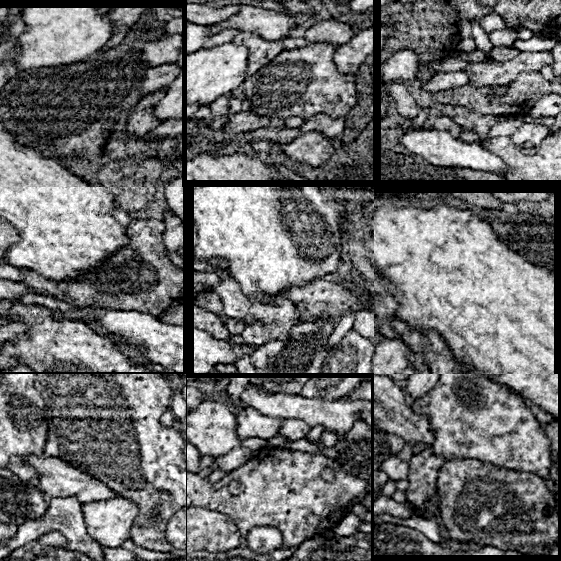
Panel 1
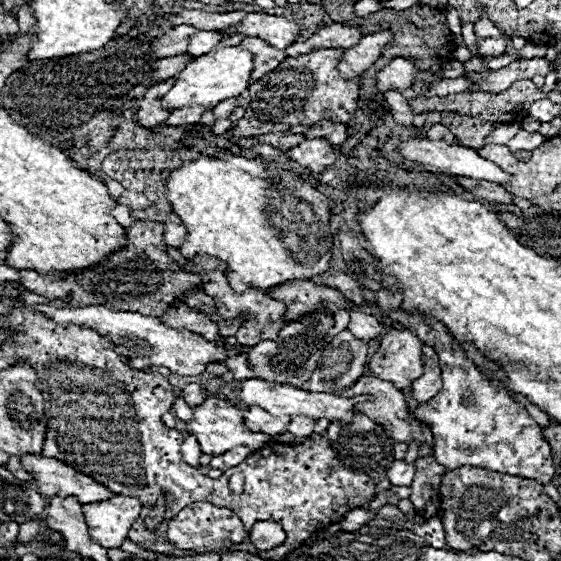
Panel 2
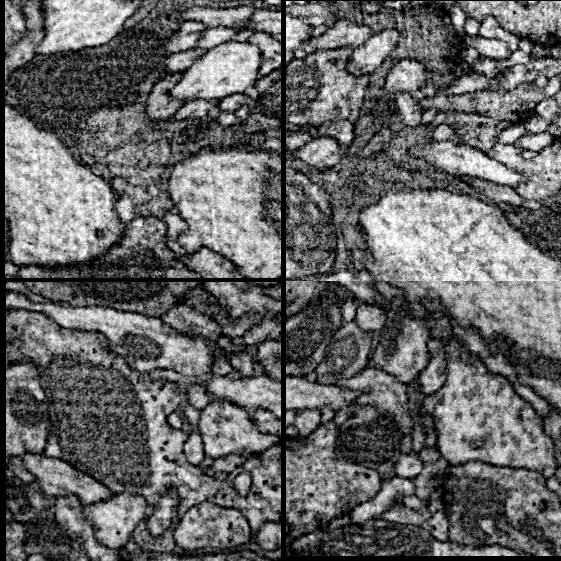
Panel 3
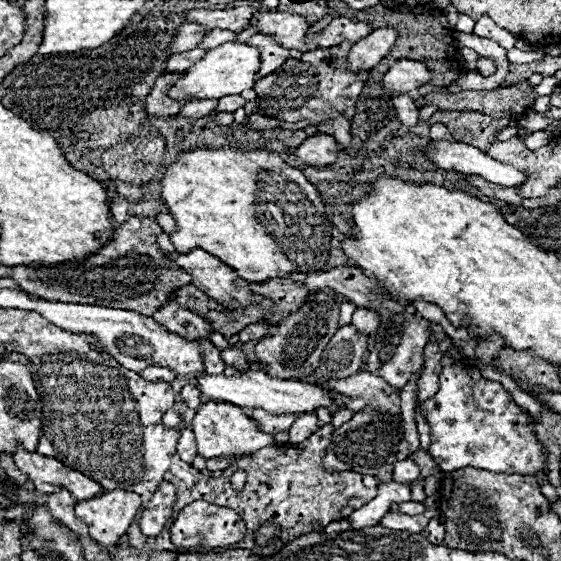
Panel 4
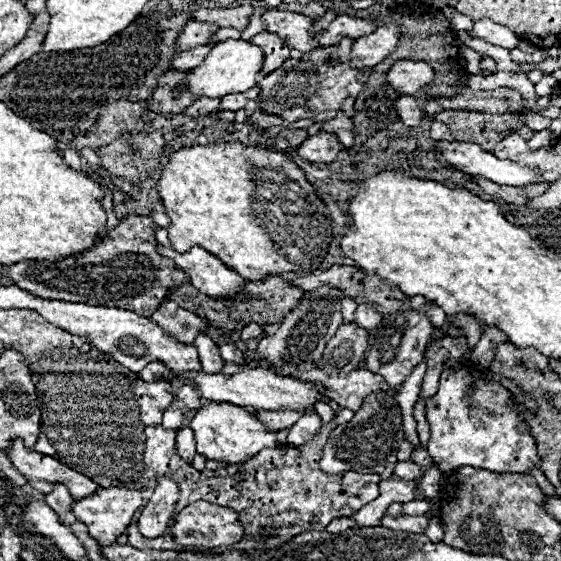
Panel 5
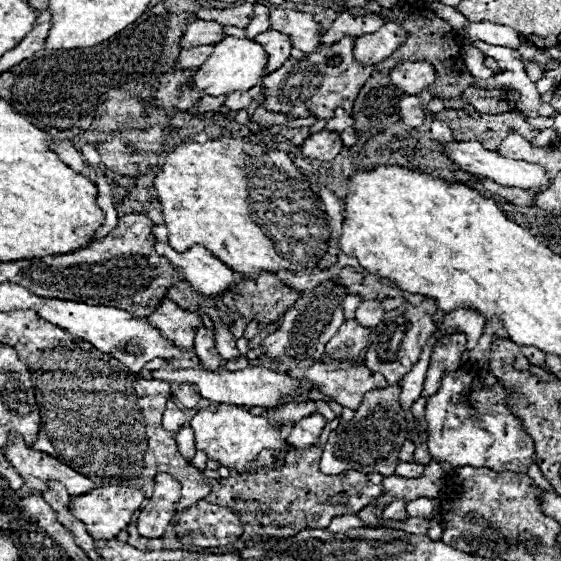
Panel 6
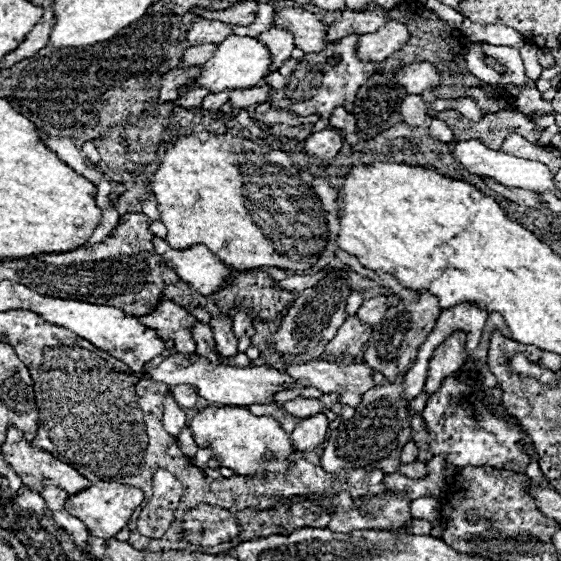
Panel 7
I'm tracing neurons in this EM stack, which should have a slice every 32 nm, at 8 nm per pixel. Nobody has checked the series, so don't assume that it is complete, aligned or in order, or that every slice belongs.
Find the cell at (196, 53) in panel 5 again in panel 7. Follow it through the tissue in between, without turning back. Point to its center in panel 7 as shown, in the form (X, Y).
(194, 57)

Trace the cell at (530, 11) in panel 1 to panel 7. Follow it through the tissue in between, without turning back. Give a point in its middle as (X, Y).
(544, 10)

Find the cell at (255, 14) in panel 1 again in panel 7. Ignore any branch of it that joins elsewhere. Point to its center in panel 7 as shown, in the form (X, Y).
(310, 34)

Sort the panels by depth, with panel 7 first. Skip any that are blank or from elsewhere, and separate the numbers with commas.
7, 6, 5, 4, 3, 2, 1

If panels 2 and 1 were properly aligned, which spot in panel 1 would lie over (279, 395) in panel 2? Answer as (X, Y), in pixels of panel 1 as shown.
(276, 399)

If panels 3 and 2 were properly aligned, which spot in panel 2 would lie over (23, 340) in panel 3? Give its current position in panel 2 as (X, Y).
(17, 339)

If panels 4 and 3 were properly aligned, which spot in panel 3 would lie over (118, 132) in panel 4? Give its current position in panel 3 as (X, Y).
(122, 129)

